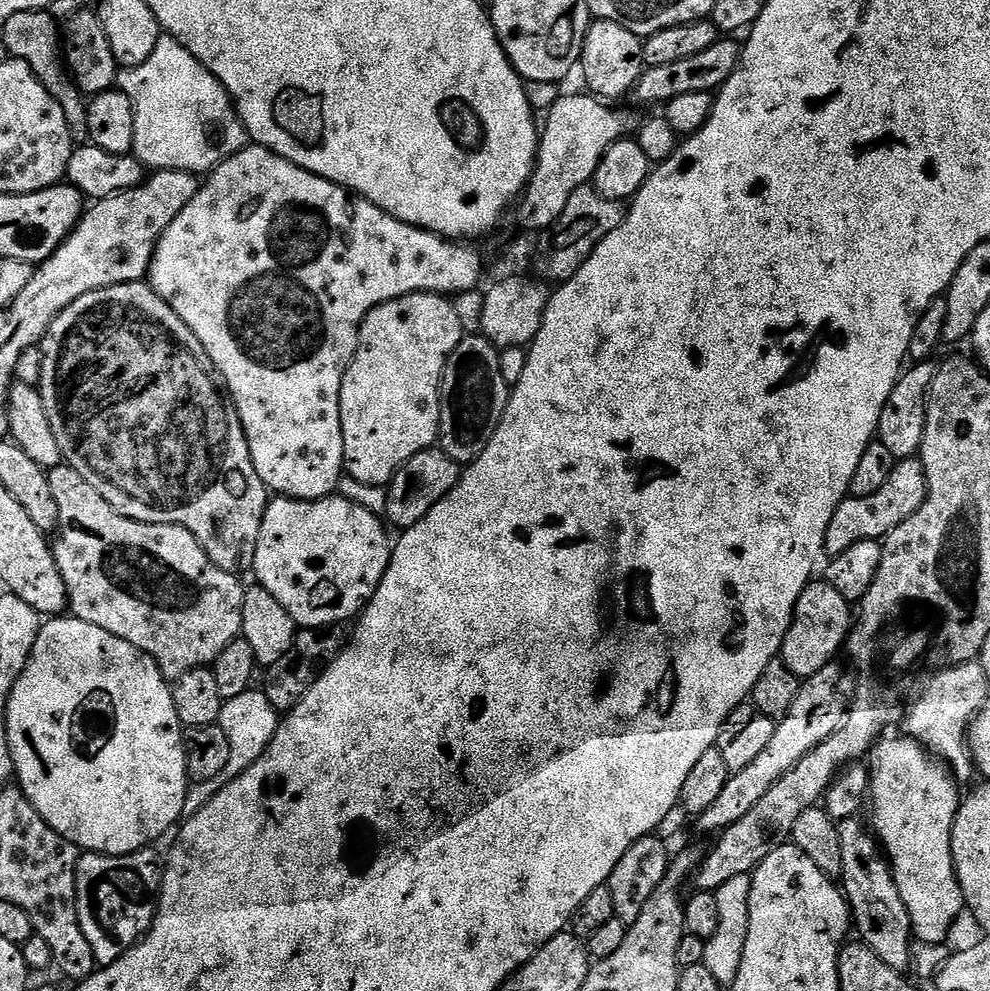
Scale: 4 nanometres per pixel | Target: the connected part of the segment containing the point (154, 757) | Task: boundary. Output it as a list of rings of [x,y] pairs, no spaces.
[[[48,618],[41,623],[40,633],[28,656],[28,665],[16,679],[8,699],[6,730],[14,780],[23,789],[34,810],[38,810],[41,818],[62,838],[76,845],[77,849],[84,852],[101,852],[104,856],[125,856],[131,852],[139,852],[141,848],[155,845],[154,842],[159,836],[166,835],[172,827],[175,829],[181,823],[185,815],[184,803],[190,791],[184,733],[178,710],[174,706],[172,684],[164,679],[160,667],[145,652],[130,646],[130,642],[102,630],[102,626],[94,626],[90,622],[75,618],[64,619]]]

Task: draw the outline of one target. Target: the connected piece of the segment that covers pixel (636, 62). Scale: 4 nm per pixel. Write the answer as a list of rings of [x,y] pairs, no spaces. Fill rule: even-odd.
[[[593,19],[588,25],[584,49],[580,55],[579,71],[584,71],[587,91],[605,102],[620,102],[624,95],[635,89],[645,70],[644,40],[618,22]]]

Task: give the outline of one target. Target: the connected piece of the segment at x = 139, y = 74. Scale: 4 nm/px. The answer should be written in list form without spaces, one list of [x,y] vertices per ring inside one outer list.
[[[161,38],[144,65],[121,71],[118,76],[119,91],[125,92],[134,106],[134,146],[132,152],[148,170],[190,172],[207,174],[226,158],[239,152],[246,144],[246,133],[232,100],[210,70],[186,50],[177,40]]]

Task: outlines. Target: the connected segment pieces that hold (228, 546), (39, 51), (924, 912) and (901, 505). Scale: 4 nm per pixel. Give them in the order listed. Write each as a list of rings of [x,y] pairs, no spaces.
[[[137,282],[135,284],[119,284],[102,290],[94,290],[90,294],[82,294],[46,330],[44,339],[38,345],[38,351],[42,358],[42,374],[38,389],[42,398],[42,406],[45,407],[46,417],[50,422],[50,430],[54,432],[54,438],[58,438],[58,450],[63,463],[67,467],[78,470],[110,506],[118,514],[122,514],[131,520],[146,522],[147,524],[173,524],[182,526],[198,538],[202,550],[218,566],[227,572],[237,574],[247,573],[254,562],[254,554],[258,546],[258,530],[262,530],[262,518],[268,508],[270,493],[265,488],[262,478],[258,478],[258,470],[254,470],[252,455],[248,449],[248,439],[244,433],[244,427],[240,421],[240,415],[235,404],[226,395],[217,373],[210,367],[207,359],[195,356],[188,348],[197,347],[196,335],[174,314],[174,310],[162,299],[151,284]]]
[[[26,10],[22,14],[14,14],[10,19],[3,21],[2,28],[4,28],[2,38],[8,47],[9,57],[13,60],[26,62],[26,66],[30,66],[30,70],[34,70],[34,74],[42,82],[42,86],[46,86],[46,90],[50,90],[54,102],[58,102],[58,106],[62,106],[62,114],[66,114],[66,122],[72,131],[73,141],[87,141],[86,114],[88,105],[86,97],[76,87],[66,71],[62,55],[62,28],[55,17],[48,10],[39,12]]]
[[[892,735],[877,740],[866,757],[870,828],[892,866],[898,894],[902,894],[902,902],[906,902],[906,910],[910,914],[913,937],[920,944],[943,944],[949,939],[947,936],[951,934],[960,911],[963,913],[966,908],[952,861],[952,827],[956,811],[960,808],[962,792],[956,789],[958,784],[951,771],[928,749],[916,740]]]
[[[919,458],[897,460],[894,474],[890,474],[886,486],[882,486],[878,494],[870,494],[870,498],[848,496],[838,506],[838,510],[834,510],[834,518],[830,518],[830,526],[826,526],[825,553],[834,557],[850,550],[850,546],[856,545],[857,542],[883,541],[884,537],[902,526],[902,522],[910,518],[910,514],[920,509],[922,502],[926,502],[927,493],[926,470]]]

